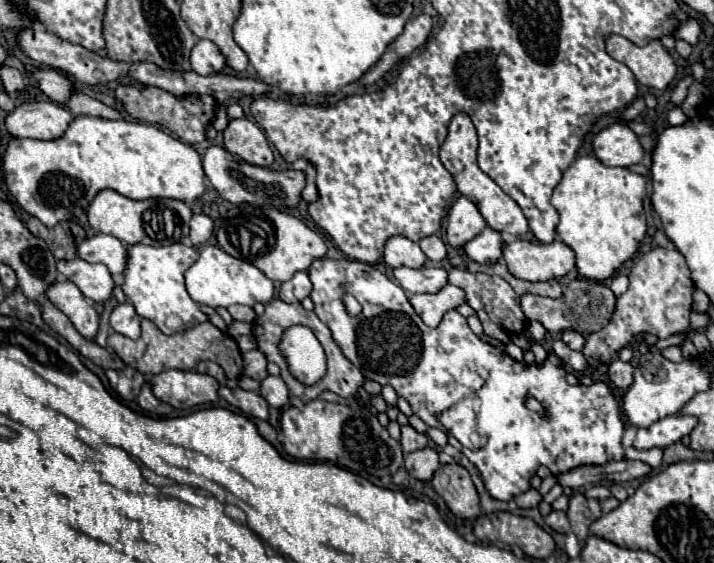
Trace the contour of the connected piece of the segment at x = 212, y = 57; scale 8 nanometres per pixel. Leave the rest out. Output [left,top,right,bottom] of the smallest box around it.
[189,40,225,76]

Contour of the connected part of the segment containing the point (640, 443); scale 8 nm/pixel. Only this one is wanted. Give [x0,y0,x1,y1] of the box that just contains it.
[633,416,697,450]

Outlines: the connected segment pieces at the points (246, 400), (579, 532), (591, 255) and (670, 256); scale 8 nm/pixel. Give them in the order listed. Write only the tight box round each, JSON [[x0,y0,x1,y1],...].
[[217,386,269,420],[567,494,601,546],[551,156,647,282],[583,248,695,366]]

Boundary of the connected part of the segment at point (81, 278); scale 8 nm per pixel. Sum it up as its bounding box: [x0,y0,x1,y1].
[57,258,115,302]

